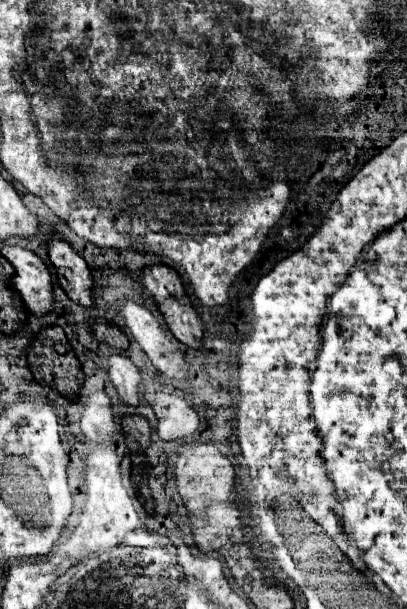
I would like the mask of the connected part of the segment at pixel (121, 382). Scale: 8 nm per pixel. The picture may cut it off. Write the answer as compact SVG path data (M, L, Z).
M112 354L108 358L108 376L114 388L118 390L118 396L130 404L136 406L140 402L138 398L138 384L140 384L140 372L138 368L130 362L128 356Z

